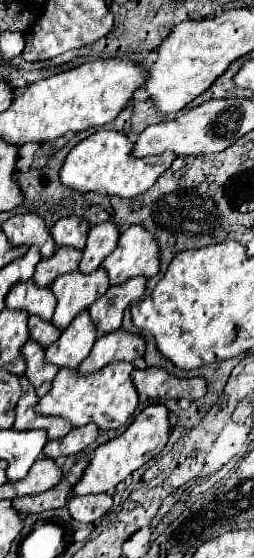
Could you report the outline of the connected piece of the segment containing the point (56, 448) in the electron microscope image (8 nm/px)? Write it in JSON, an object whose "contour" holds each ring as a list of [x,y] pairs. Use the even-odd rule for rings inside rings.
{"contour":[[[85,424],[81,428],[71,428],[71,432],[65,438],[59,440],[49,440],[43,454],[47,458],[59,458],[59,456],[71,456],[87,448],[95,438],[97,438],[97,426]],[[95,434],[95,436],[93,436]]]}

